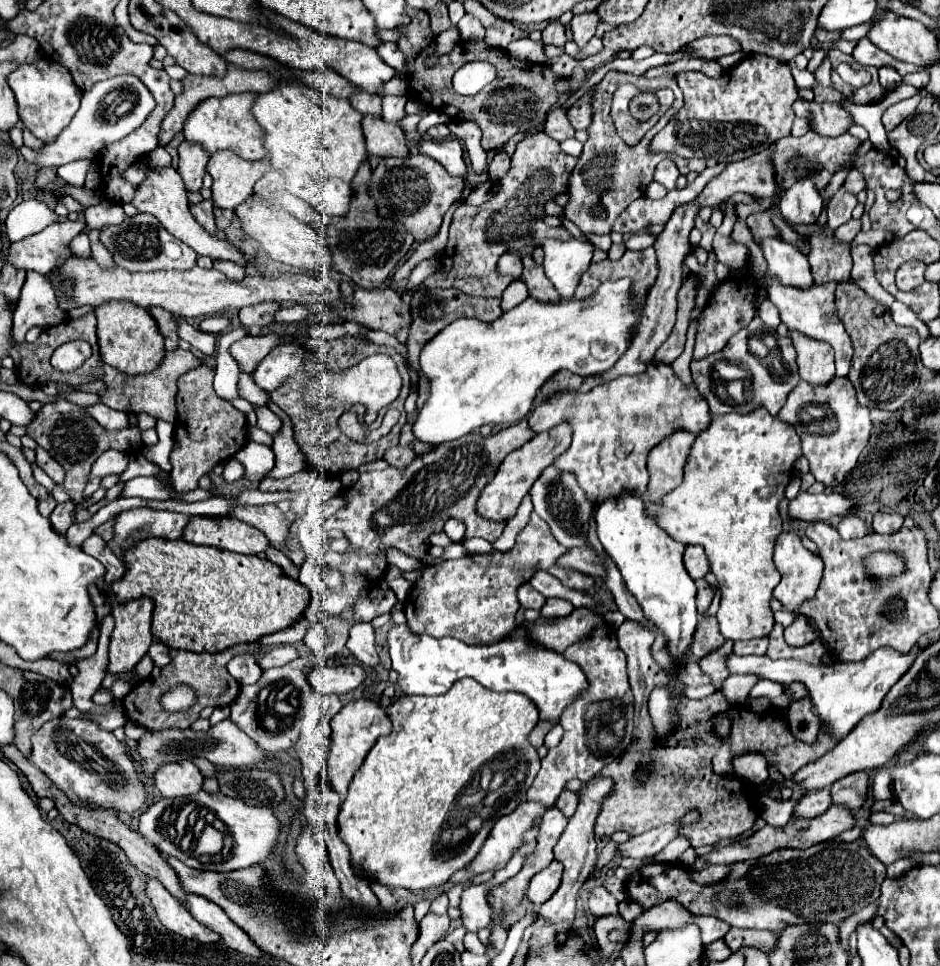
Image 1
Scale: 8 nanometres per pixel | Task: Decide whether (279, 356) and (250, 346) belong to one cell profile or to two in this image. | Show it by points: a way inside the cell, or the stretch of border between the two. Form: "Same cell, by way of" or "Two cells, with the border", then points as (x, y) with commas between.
Two cells, with the border (253, 373), (258, 368), (260, 361), (275, 346), (279, 346), (279, 344), (284, 342)

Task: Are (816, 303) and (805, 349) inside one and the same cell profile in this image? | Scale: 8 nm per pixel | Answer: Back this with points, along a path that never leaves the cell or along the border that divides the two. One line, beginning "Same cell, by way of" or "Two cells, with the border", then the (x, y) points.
Two cells, with the border (790, 330), (799, 331), (799, 334), (807, 335), (807, 338), (819, 339), (820, 341), (829, 343), (832, 346), (832, 349), (835, 351), (835, 376)

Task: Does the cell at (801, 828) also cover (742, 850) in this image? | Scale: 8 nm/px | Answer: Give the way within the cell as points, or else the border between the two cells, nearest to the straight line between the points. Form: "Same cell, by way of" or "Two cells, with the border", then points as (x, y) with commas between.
Same cell, by way of (774, 844)

